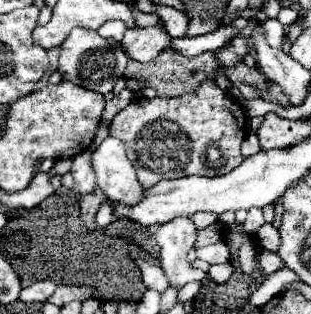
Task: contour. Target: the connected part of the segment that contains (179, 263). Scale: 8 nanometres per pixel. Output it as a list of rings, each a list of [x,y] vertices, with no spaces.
[[[177,217],[165,225],[159,225],[155,239],[160,247],[160,264],[167,281],[177,291],[189,282],[205,279],[207,273],[191,267],[187,261],[187,251],[193,247],[197,229],[191,217]]]

